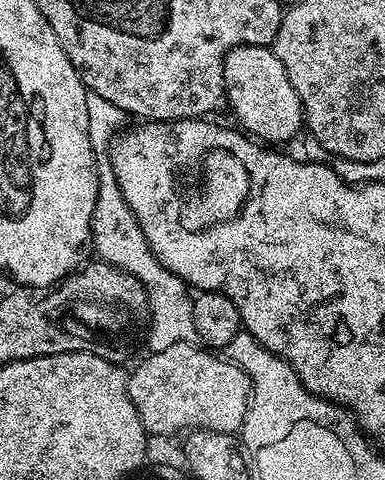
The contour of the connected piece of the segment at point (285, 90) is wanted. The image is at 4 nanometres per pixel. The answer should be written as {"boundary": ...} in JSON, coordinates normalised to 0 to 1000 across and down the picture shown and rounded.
{"boundary":[[[618,98],[584,119],[584,185],[590,223],[610,238],[608,254],[639,279],[694,302],[735,302],[790,271],[787,221],[740,135],[719,127],[704,98]]]}

